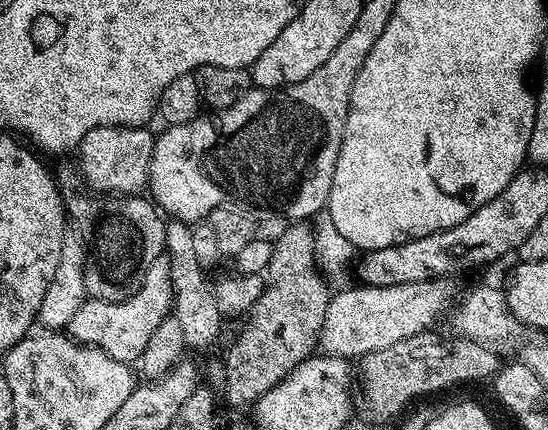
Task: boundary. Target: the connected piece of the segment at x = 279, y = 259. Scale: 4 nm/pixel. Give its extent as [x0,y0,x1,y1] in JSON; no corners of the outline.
[225,221,331,408]

